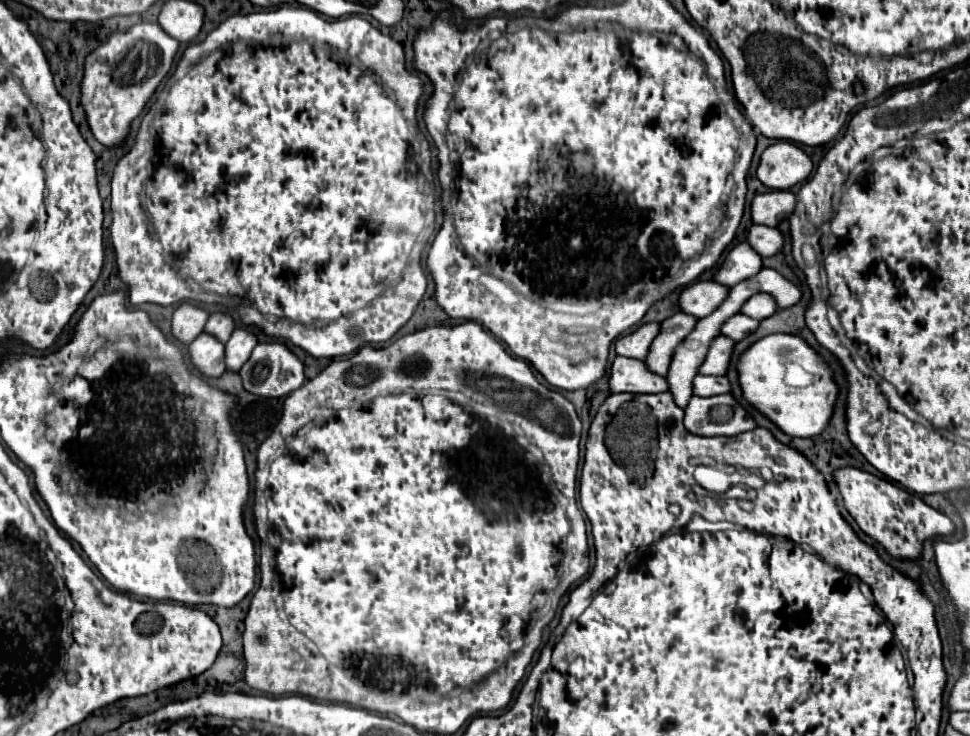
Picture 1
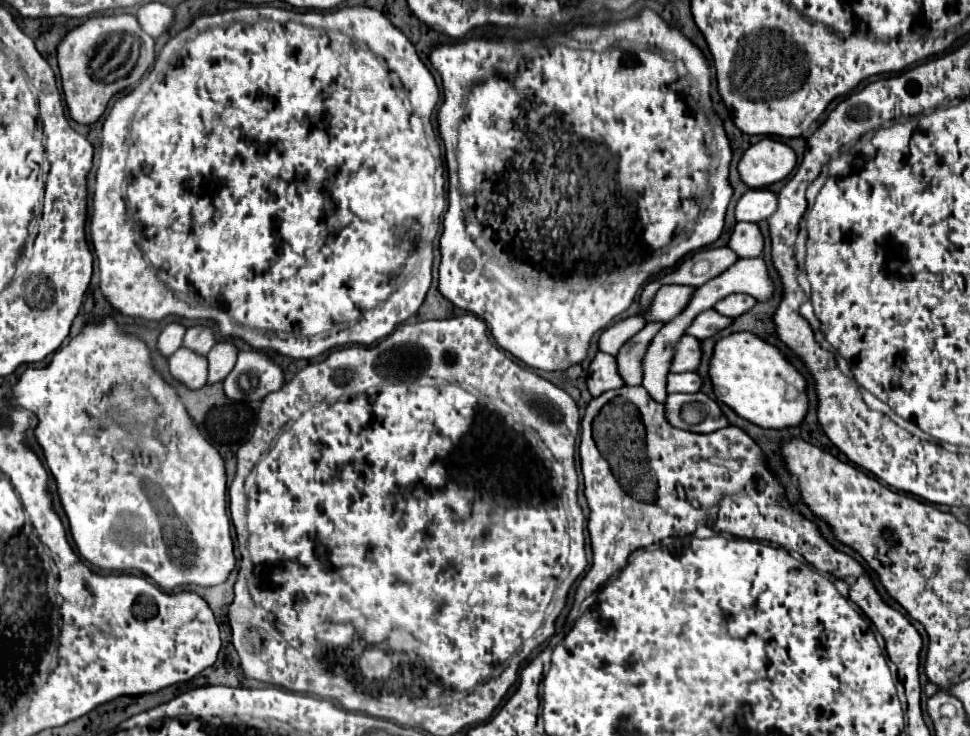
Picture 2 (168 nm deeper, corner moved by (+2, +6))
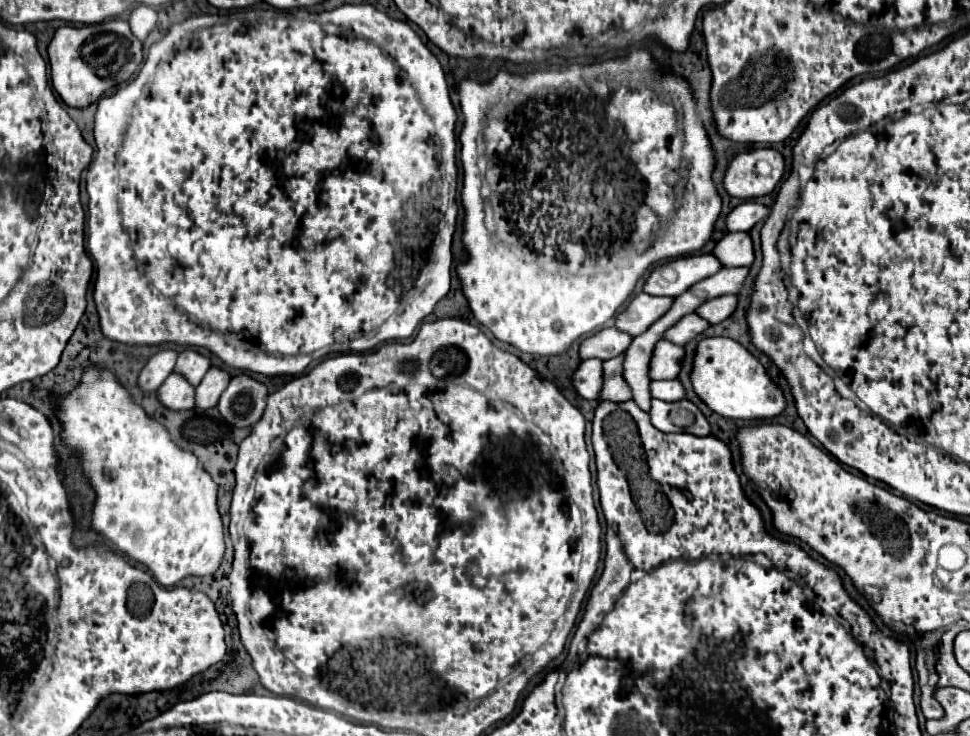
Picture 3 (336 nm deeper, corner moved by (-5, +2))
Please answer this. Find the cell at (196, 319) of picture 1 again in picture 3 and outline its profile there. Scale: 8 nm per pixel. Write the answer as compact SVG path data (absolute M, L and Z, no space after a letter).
M159 350L157 354L153 354L145 364L145 368L141 370L137 378L137 386L143 392L155 392L163 384L163 380L173 372L175 360L177 360L177 352L173 350Z

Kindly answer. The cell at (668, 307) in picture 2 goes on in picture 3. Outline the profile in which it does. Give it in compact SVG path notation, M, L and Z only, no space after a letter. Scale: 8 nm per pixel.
M641 292L631 298L629 306L621 314L615 316L615 328L625 334L637 336L647 330L657 318L661 318L669 310L671 302L673 298L659 298Z

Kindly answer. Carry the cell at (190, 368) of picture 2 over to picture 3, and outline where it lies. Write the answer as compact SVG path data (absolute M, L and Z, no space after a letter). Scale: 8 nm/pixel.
M171 374L157 390L159 404L169 410L191 410L195 406L193 396L195 388L179 374Z

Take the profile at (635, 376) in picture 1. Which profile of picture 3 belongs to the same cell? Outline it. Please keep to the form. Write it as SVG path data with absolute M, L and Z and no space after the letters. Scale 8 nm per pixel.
M583 360L579 368L571 376L571 384L575 392L585 398L585 400L597 400L601 386L603 386L603 376L601 376L601 360Z

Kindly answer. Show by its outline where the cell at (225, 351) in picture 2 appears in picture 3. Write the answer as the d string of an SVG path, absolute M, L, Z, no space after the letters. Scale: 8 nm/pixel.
M211 368L203 380L199 382L199 386L195 388L195 408L199 410L207 410L217 406L223 390L227 388L229 382L229 374L219 370L219 368Z

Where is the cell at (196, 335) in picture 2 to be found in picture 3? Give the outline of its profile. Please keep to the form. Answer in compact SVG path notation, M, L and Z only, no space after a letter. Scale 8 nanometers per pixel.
M185 348L177 356L177 364L175 364L173 372L181 374L183 378L187 378L187 382L191 382L191 386L197 386L207 370L209 370L209 358L199 354L193 348Z

